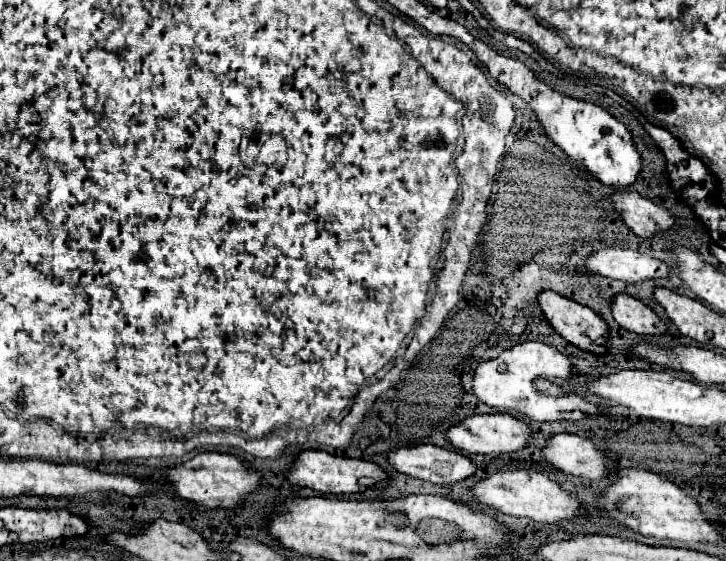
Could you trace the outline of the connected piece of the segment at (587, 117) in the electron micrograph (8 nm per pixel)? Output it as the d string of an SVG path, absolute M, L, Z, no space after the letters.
M542 84L542 106L534 108L548 138L558 144L570 158L580 160L590 174L606 186L632 186L642 172L642 158L634 146L630 130L610 116L604 108L564 96Z

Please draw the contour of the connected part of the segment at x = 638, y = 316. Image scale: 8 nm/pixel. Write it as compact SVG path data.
M620 294L614 298L614 320L628 332L636 332L642 336L664 336L666 324L648 308L644 302Z

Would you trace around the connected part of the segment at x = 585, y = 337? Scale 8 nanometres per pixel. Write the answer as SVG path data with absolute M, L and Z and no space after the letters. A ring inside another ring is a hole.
M542 292L538 302L562 338L584 352L606 354L606 342L610 338L608 324L594 310L554 292Z

